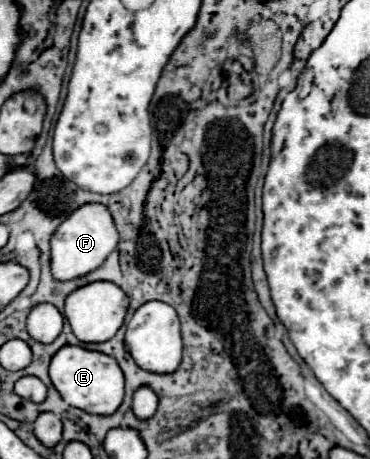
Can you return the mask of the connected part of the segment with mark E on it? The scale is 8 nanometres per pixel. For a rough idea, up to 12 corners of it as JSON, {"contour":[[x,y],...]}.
{"contour":[[63,346],[49,378],[67,404],[113,414],[123,402],[117,360]]}

